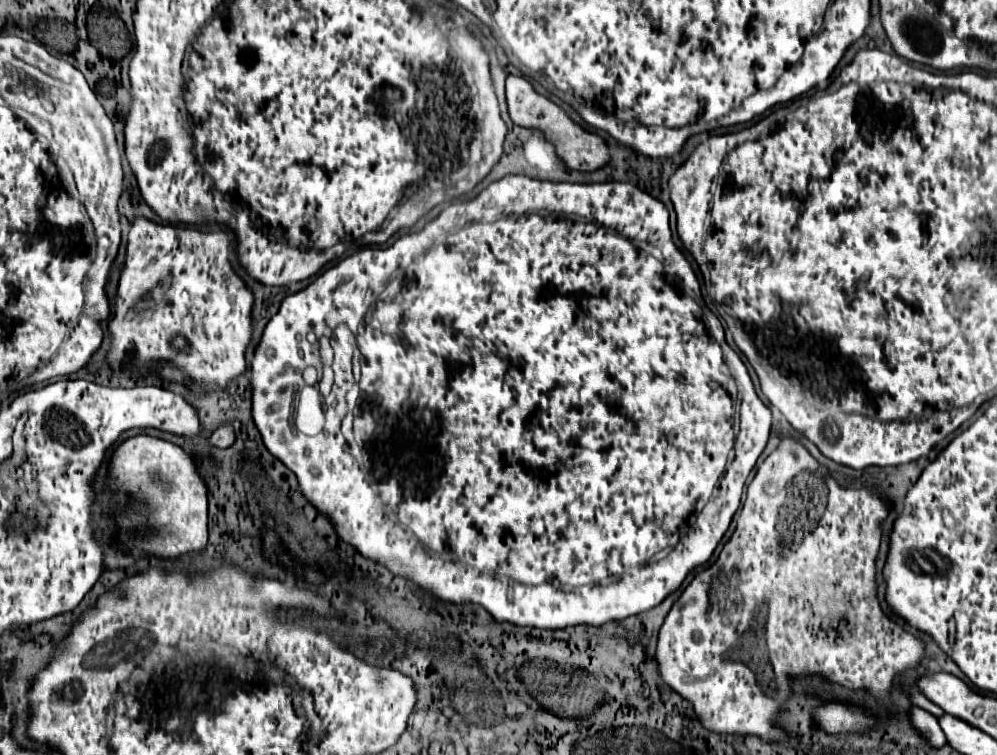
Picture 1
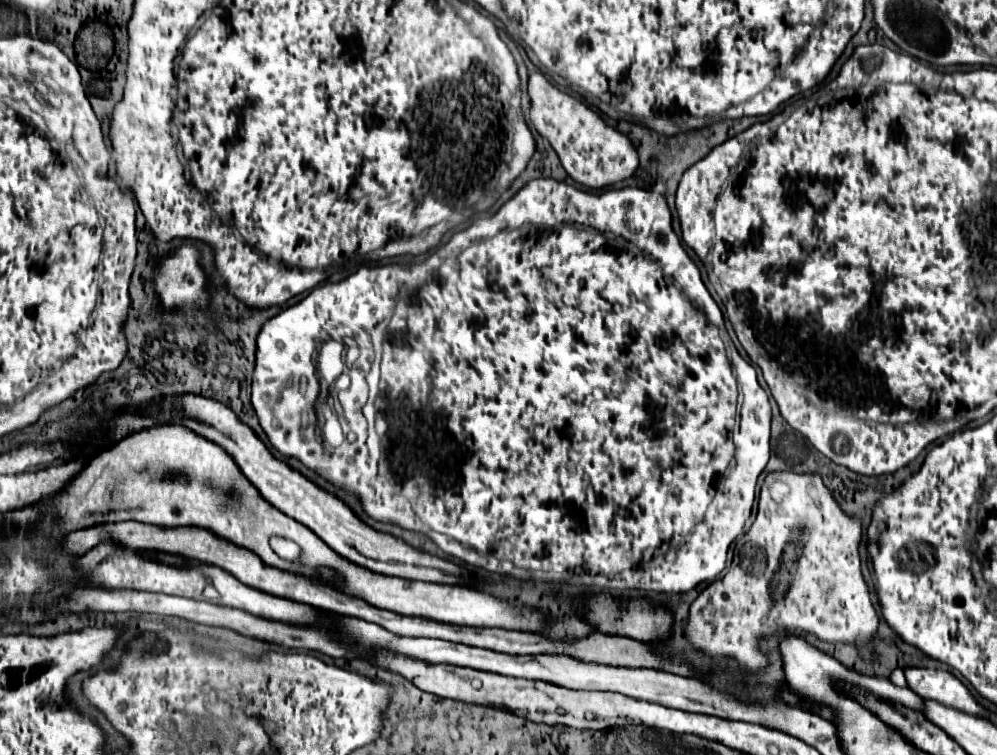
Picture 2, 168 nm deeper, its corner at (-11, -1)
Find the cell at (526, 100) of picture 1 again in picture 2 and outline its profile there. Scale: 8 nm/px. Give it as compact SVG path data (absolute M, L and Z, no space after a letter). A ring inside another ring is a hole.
M540 72L530 74L528 96L530 96L528 116L532 124L536 126L538 134L542 134L552 144L552 148L560 156L564 170L578 184L602 188L626 180L634 174L634 170L638 168L638 154L632 142L618 130L608 126L596 112L592 112L580 100L560 92Z

